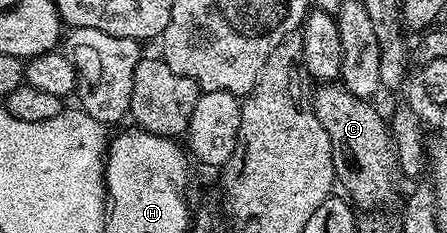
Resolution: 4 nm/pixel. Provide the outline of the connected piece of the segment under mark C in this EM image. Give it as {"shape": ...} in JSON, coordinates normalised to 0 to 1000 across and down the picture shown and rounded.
{"shape":[[[727,352],[709,399],[698,399],[696,442],[705,472],[705,506],[732,558],[732,592],[740,592],[740,661],[745,665],[745,751],[752,785],[772,803],[770,837],[801,897],[852,901],[888,841],[888,652],[879,635],[872,536],[841,481],[828,433],[808,429],[774,386],[761,352]]]}

